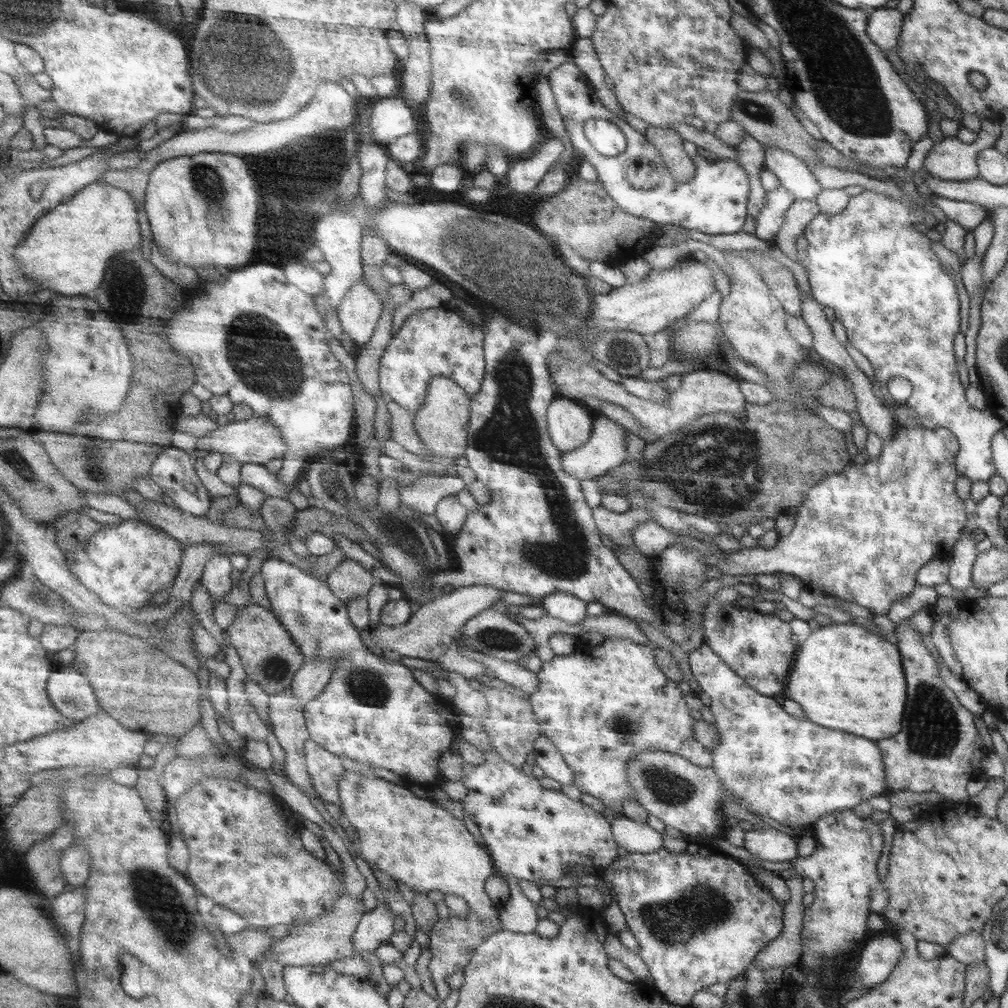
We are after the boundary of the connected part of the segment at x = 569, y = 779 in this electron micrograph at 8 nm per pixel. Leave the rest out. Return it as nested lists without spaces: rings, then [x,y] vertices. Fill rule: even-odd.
[[[545,730],[537,740],[534,754],[537,757],[537,764],[547,773],[547,776],[559,781],[562,785],[575,784],[576,771]]]

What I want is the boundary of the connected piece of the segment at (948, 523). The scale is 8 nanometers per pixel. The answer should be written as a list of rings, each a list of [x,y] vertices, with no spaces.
[[[904,426],[896,428],[895,435],[890,442],[884,442],[882,453],[878,459],[870,459],[864,466],[850,462],[850,465],[842,472],[831,474],[823,478],[818,484],[808,489],[805,501],[798,506],[798,517],[796,524],[788,536],[780,537],[778,543],[772,549],[764,549],[760,546],[754,548],[742,548],[736,552],[725,552],[728,554],[724,561],[716,566],[724,574],[742,575],[742,574],[775,574],[782,572],[798,577],[806,584],[807,588],[821,590],[830,596],[840,598],[841,600],[850,600],[870,609],[876,615],[887,615],[890,607],[895,602],[904,600],[917,585],[917,574],[920,568],[929,560],[936,556],[948,556],[953,546],[962,534],[962,528],[966,525],[967,514],[964,508],[964,501],[961,501],[954,491],[954,482],[956,482],[955,459],[959,452],[959,440],[948,429],[938,427],[936,430],[927,429],[908,429]]]

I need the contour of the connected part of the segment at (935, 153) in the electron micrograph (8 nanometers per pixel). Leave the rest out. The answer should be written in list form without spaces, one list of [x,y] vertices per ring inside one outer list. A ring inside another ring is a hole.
[[[988,120],[982,124],[978,139],[972,144],[962,142],[957,136],[944,136],[929,150],[922,168],[942,180],[970,181],[978,178],[978,155],[985,148],[994,147],[1001,132],[998,120]]]

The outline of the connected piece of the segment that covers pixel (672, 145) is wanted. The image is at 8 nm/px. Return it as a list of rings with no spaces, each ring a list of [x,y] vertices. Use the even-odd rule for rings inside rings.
[[[649,126],[647,139],[662,153],[667,169],[678,182],[688,182],[698,173],[693,158],[686,152],[683,138],[674,130]]]

